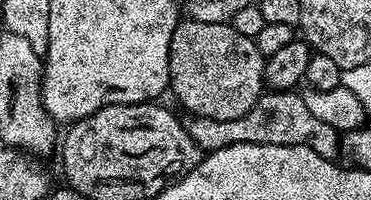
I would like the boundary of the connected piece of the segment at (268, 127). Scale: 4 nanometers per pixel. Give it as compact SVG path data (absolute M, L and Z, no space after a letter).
M287 90L262 93L251 110L237 120L211 120L193 116L188 121L184 123L185 131L203 152L227 148L231 144L275 144L306 146L311 148L311 152L319 152L319 156L336 159L337 150L339 154L343 146L339 132L331 128L331 124L323 124L323 120L312 115L300 93Z

